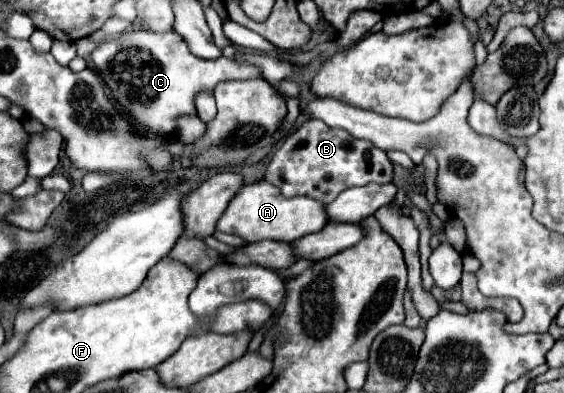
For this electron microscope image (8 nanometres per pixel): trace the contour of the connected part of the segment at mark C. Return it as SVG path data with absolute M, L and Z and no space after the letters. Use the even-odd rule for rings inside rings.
M132 31L122 39L116 39L112 43L106 43L98 47L92 55L94 67L100 71L102 79L112 91L112 97L120 105L120 109L134 117L136 133L138 135L150 135L150 137L176 137L176 119L180 115L196 115L194 109L194 97L200 91L212 91L220 81L234 79L234 67L238 67L238 79L256 79L260 77L260 69L248 63L238 63L228 57L220 57L216 61L206 61L200 57L194 57L188 49L188 43L178 37L176 31L168 33L152 33L152 31Z

